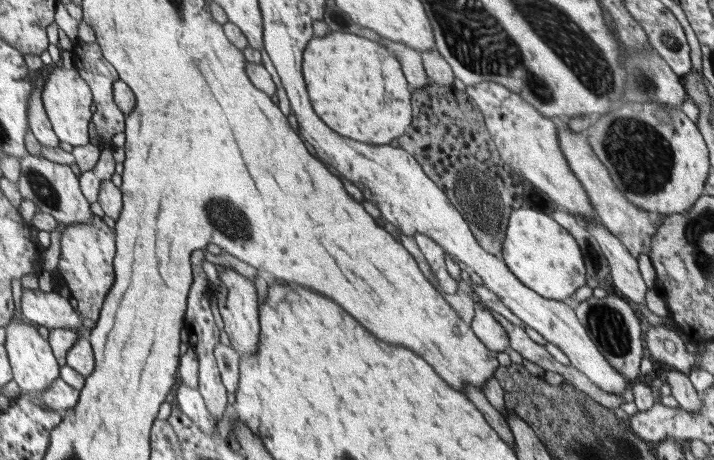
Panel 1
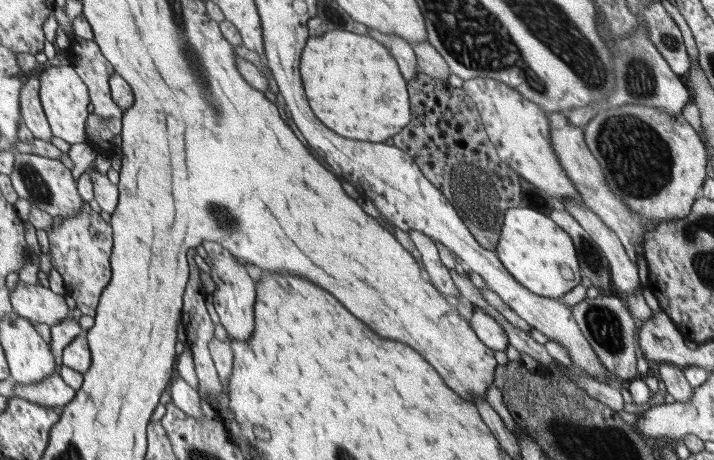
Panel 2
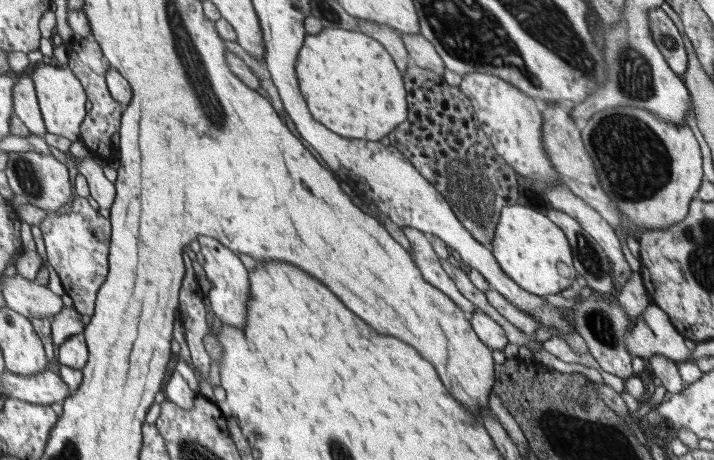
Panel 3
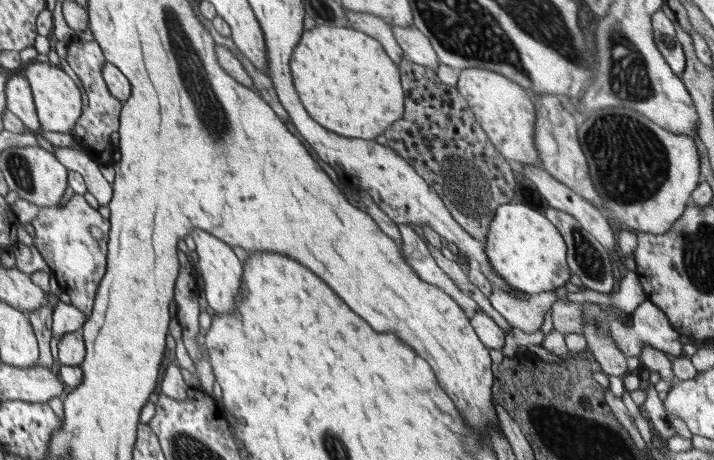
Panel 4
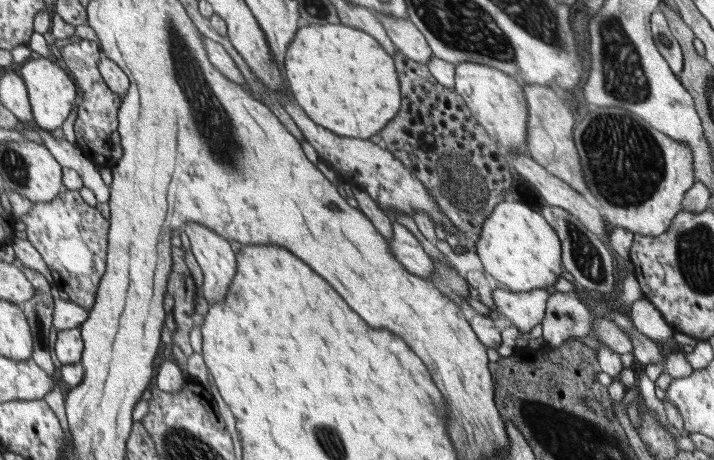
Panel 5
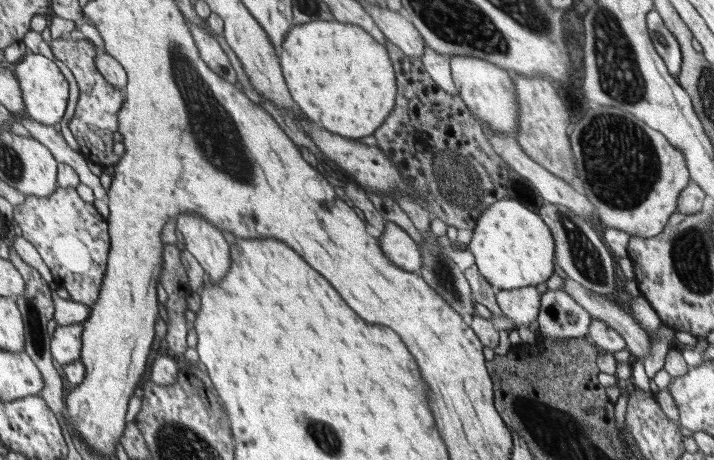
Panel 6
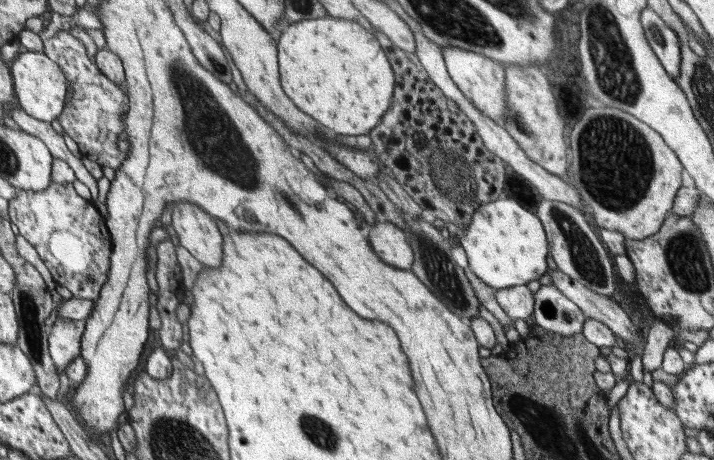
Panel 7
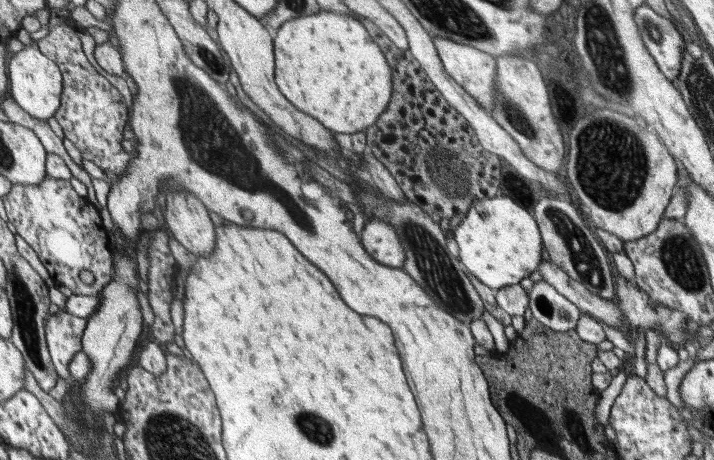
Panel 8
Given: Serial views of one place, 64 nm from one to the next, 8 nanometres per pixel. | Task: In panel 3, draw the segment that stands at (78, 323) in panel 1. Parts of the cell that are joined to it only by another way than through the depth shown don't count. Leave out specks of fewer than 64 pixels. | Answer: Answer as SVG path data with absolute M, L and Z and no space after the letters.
M18 274L12 278L2 277L1 281L7 307L18 314L29 319L53 319L62 312L62 297L54 294L48 286L35 284Z

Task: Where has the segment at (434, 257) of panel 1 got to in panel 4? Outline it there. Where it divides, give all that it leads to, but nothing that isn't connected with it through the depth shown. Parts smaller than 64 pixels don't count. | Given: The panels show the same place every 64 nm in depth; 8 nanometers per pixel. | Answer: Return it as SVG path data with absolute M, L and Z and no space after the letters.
M398 224L403 241L401 250L406 260L410 262L410 268L420 276L426 283L440 287L446 294L451 295L457 303L473 317L481 308L478 303L458 289L458 286L437 265L435 258L430 252L425 238L406 224Z

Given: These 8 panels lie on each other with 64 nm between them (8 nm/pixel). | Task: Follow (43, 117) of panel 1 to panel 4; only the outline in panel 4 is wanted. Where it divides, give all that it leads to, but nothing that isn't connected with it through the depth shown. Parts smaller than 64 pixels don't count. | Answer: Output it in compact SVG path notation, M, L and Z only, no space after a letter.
M12 75L12 77L8 77L6 100L7 110L12 111L28 130L34 133L42 131L32 89L25 76Z

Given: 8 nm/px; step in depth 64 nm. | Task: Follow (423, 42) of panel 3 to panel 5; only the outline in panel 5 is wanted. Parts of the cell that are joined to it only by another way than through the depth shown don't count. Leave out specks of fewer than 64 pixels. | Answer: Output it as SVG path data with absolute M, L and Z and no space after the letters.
M376 13L379 21L387 30L388 36L410 60L425 63L433 56L432 49L426 37L409 18L396 18L391 14Z

